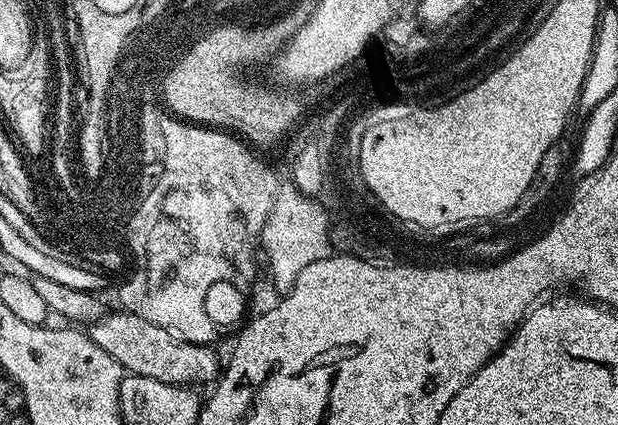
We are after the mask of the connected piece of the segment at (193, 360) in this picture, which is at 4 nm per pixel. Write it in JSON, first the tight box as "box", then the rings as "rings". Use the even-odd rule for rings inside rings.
{"box":[88,310,220,388],"rings":[[[116,310],[116,313],[109,314],[93,323],[88,333],[93,342],[108,352],[127,373],[149,376],[161,383],[187,388],[201,387],[201,382],[213,383],[219,377],[220,362],[218,366],[218,354],[213,345],[205,346],[184,340],[166,328],[149,324],[135,313]]]}

